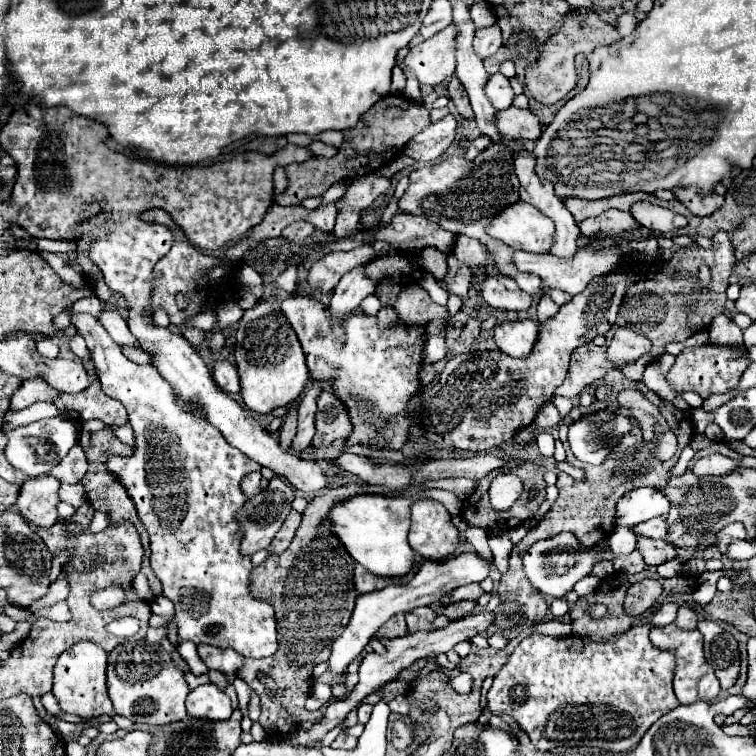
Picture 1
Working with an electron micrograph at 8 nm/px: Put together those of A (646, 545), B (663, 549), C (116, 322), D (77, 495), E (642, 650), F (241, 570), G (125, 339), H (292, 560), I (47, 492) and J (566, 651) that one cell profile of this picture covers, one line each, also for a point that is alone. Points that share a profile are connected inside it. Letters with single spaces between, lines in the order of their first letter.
A B
C G
D
E J
F
H
I

